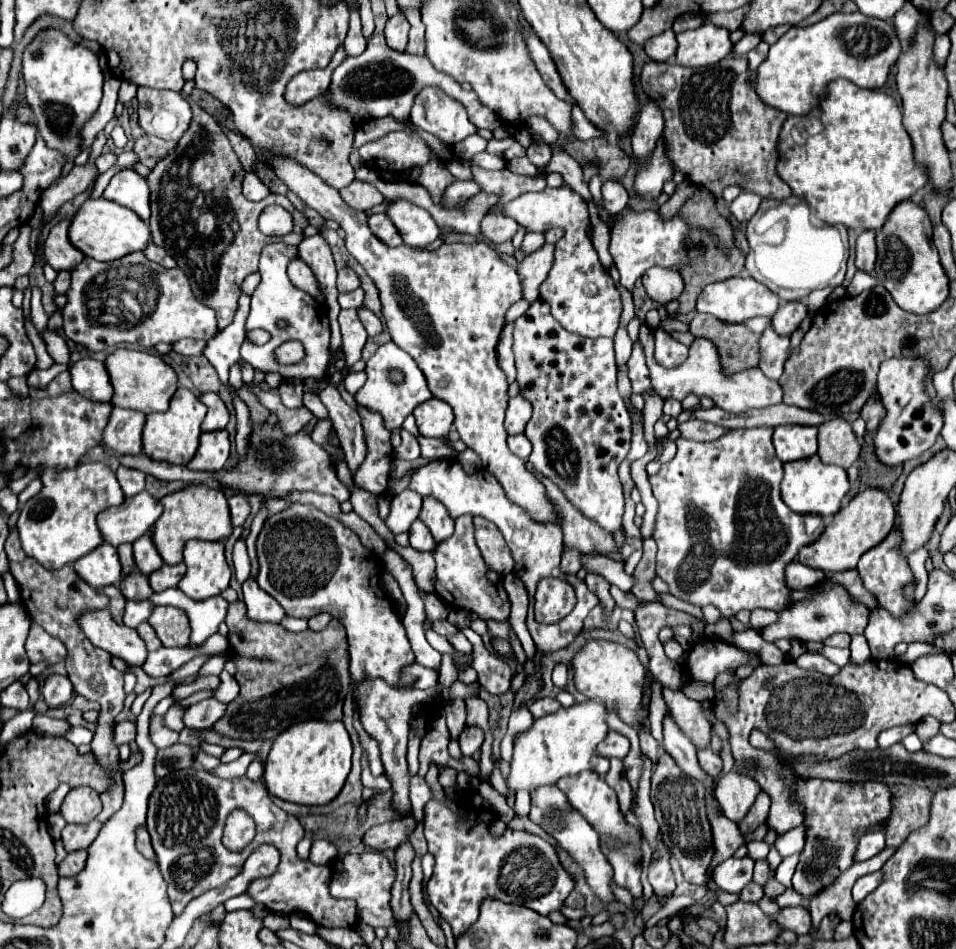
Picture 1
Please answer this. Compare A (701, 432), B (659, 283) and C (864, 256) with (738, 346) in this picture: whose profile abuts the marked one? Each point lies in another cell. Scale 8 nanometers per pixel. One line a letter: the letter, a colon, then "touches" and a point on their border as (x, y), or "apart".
A: apart
B: apart
C: apart

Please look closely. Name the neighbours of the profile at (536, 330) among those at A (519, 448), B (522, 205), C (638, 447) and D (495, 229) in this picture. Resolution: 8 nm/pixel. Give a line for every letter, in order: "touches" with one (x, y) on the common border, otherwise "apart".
A: touches (530, 443)
B: touches (566, 328)
C: touches (630, 427)
D: apart

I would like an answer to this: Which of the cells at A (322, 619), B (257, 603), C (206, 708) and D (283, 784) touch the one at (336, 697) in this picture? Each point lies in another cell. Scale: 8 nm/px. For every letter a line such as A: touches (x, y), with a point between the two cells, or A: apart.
A: touches (321, 629)
B: touches (254, 620)
C: touches (221, 717)
D: touches (303, 721)

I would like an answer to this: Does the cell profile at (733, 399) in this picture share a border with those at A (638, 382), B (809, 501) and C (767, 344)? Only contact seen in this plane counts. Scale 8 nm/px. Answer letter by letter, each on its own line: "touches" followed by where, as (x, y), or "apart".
A: touches (647, 365)
B: apart
C: touches (765, 375)

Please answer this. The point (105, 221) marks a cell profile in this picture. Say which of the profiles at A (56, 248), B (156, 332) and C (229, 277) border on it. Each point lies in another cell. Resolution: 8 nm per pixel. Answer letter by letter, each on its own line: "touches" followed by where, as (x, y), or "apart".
A: touches (71, 241)
B: touches (112, 260)
C: touches (149, 230)

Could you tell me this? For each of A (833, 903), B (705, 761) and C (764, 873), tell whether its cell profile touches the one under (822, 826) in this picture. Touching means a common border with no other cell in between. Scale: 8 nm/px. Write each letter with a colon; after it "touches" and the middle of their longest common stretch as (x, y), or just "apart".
A: touches (833, 883)
B: apart
C: apart

